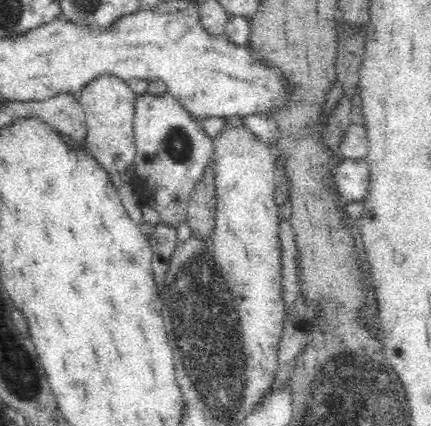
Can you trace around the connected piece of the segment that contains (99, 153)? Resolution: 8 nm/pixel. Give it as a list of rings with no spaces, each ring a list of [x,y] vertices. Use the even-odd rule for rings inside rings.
[[[102,75],[84,86],[77,97],[85,112],[89,154],[106,172],[118,172],[121,176],[133,167],[135,158],[133,122],[136,95],[121,78]]]

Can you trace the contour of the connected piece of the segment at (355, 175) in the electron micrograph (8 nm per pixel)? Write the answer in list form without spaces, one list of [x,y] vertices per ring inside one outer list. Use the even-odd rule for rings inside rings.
[[[343,159],[336,165],[334,185],[348,203],[363,201],[369,186],[369,165],[366,160]]]

